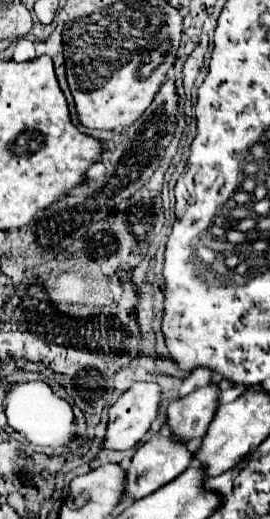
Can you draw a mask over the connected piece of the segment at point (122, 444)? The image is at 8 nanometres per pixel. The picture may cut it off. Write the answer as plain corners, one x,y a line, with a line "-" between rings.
135,383
129,391
125,391
115,401
115,405
109,407
109,421
103,439
103,449
117,449
117,451
133,449
149,431
149,425
155,421
159,401
161,401
161,391
157,383

